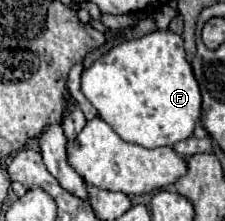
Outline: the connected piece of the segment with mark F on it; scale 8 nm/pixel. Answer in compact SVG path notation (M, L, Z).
M170 29L152 31L140 39L124 41L104 53L82 73L80 85L84 97L94 105L98 115L128 143L138 143L142 147L154 149L164 145L174 145L192 135L196 121L200 119L200 87L192 75L192 67L184 55L184 39Z

